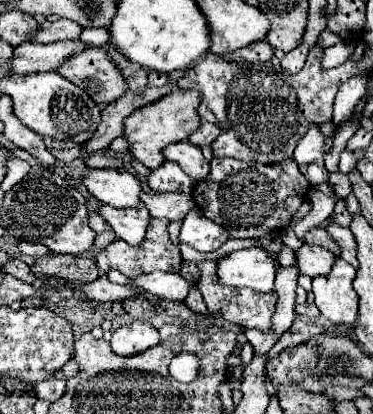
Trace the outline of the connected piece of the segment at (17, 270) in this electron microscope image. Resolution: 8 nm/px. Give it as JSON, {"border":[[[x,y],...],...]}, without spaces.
{"border":[[[10,262],[10,266],[6,266],[6,272],[16,276],[22,282],[30,282],[30,284],[36,282],[36,278],[34,278],[34,274],[26,262]]]}

